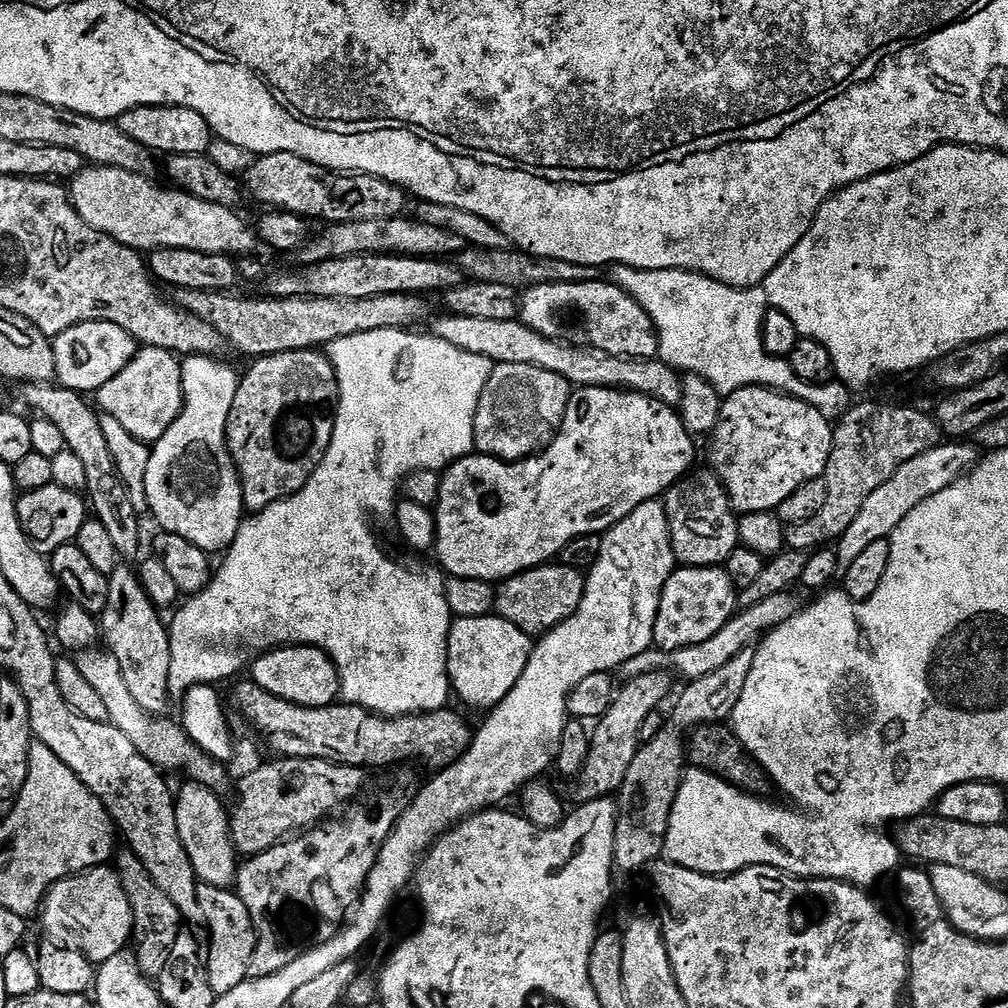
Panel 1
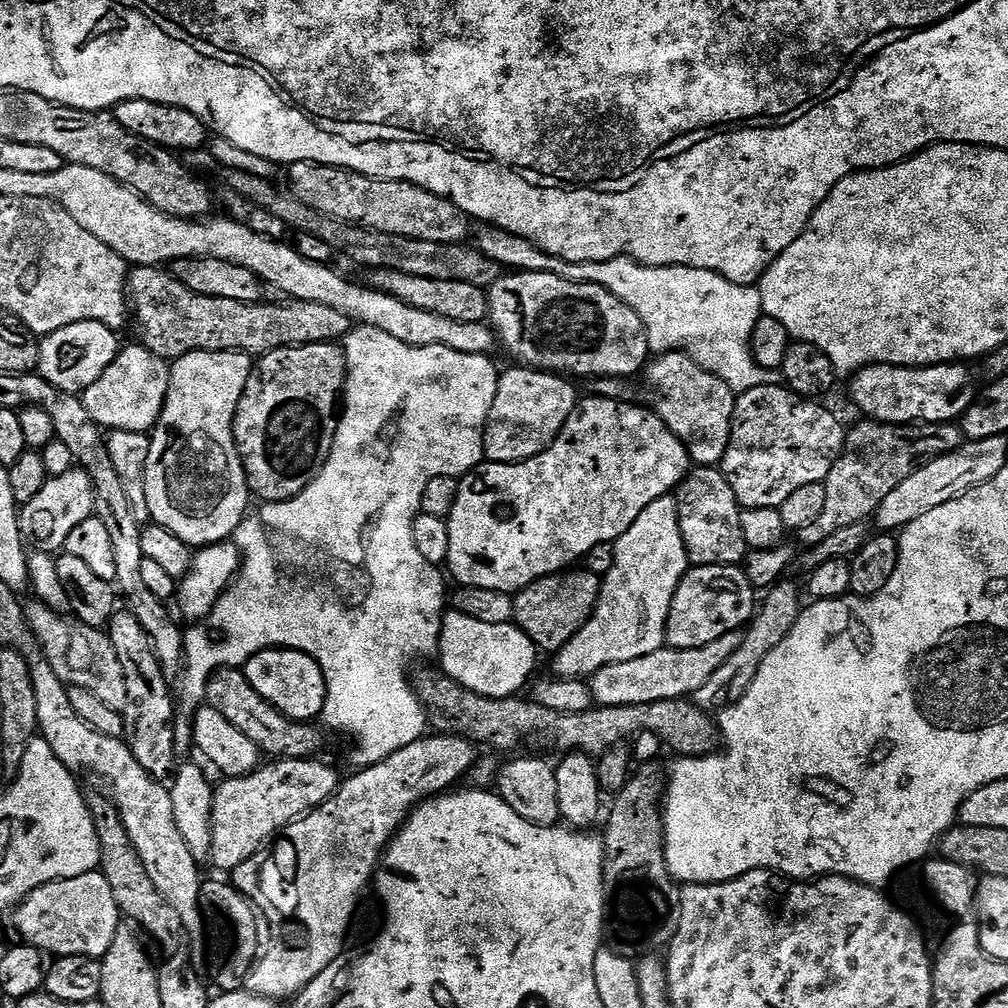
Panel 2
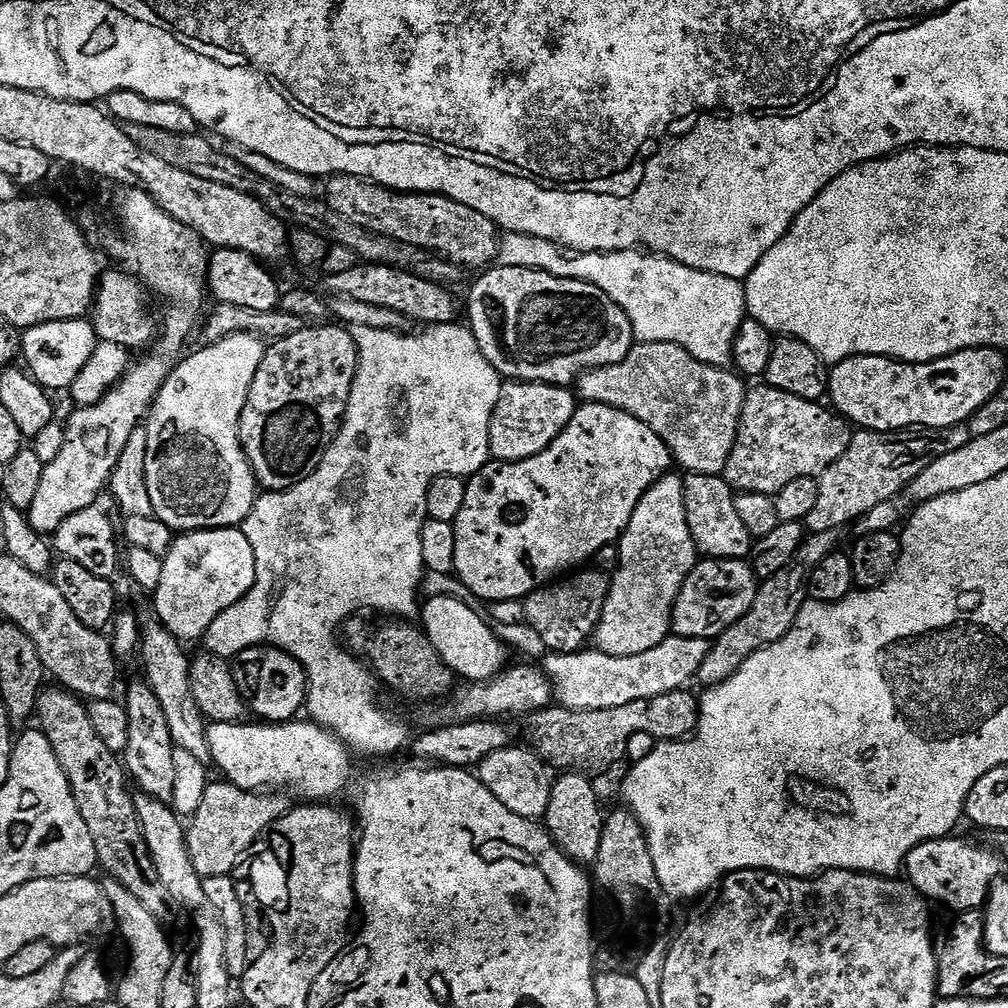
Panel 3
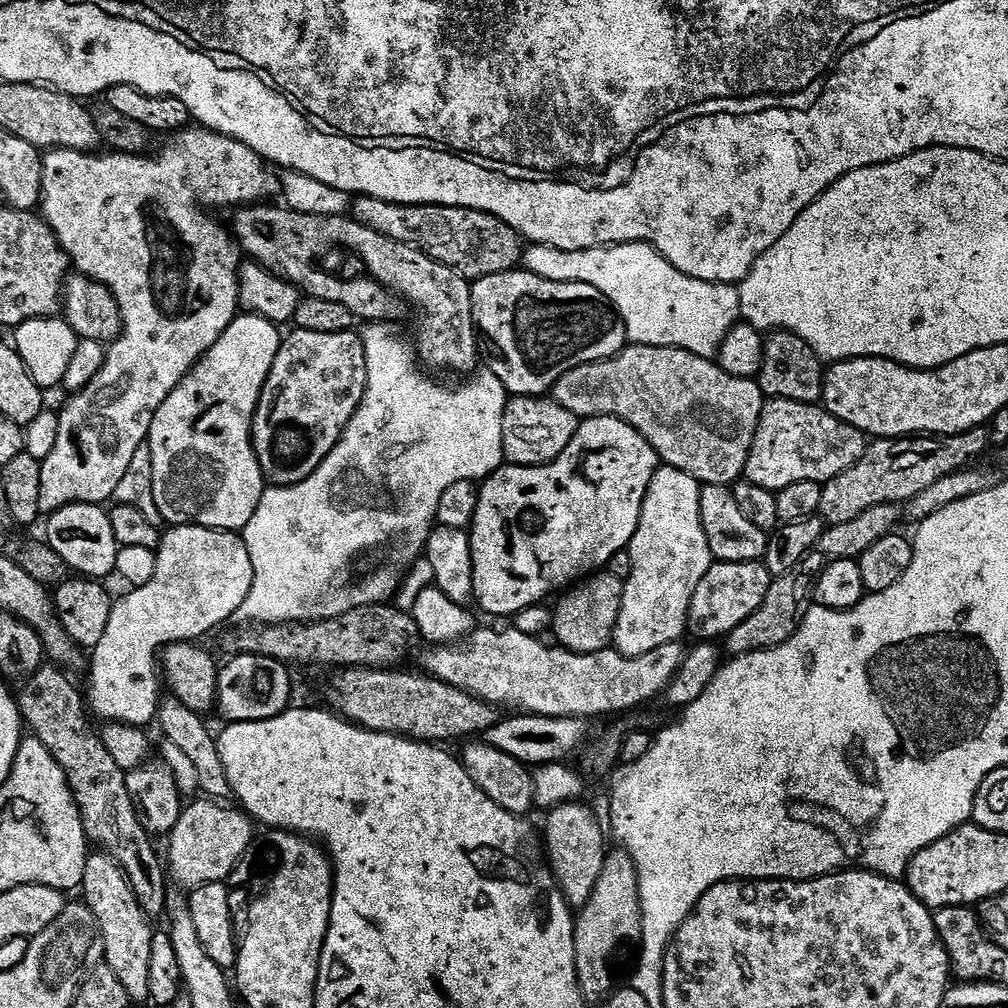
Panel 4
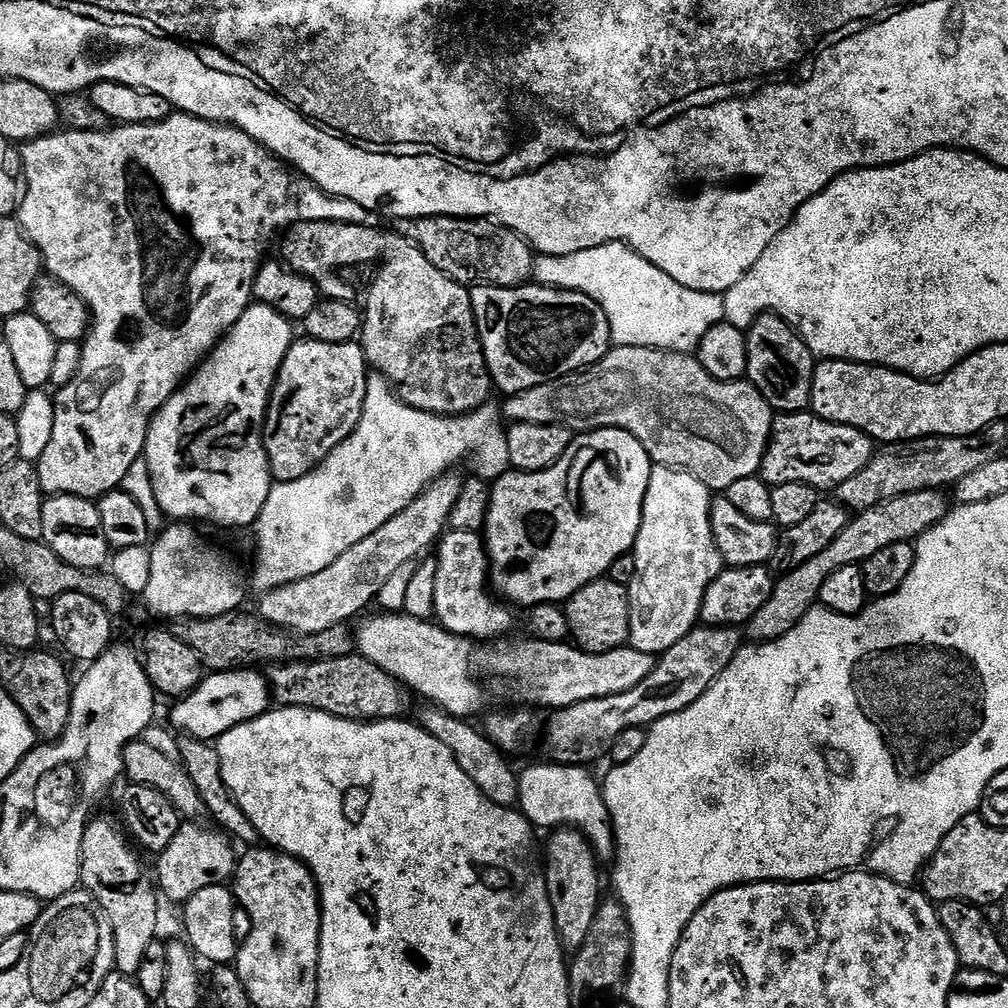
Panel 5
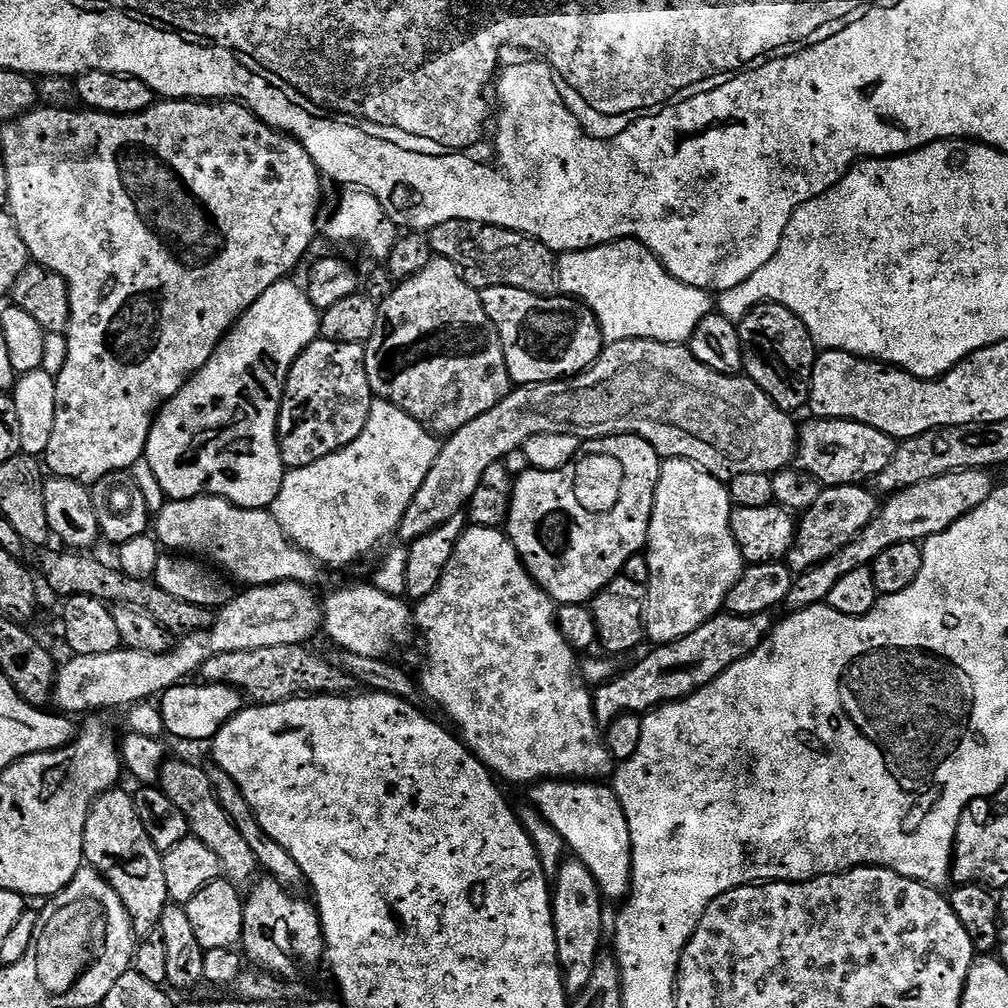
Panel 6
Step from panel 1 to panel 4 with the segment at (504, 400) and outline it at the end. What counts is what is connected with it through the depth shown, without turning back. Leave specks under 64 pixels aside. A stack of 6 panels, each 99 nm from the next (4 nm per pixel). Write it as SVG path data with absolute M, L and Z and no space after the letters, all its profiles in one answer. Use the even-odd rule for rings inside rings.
M543 396L513 397L503 415L503 452L508 464L536 467L560 456L573 440L581 419L555 400Z

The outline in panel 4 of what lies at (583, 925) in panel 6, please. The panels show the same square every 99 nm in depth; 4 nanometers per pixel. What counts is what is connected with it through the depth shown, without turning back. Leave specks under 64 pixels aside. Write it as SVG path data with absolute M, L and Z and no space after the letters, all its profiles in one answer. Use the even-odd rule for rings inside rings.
M584 802L559 804L557 808L551 809L547 816L544 832L542 828L542 844L546 849L548 866L555 874L562 894L573 909L583 909L590 896L594 894L594 886L598 886L598 874L602 874L606 855L600 820Z

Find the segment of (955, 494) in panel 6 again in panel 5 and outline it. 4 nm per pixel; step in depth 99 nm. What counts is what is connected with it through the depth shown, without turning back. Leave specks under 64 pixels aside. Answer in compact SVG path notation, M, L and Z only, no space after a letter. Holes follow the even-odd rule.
M931 488L930 490L918 490L914 493L902 494L901 497L890 498L881 504L870 506L864 511L857 511L849 519L846 530L822 550L815 558L810 558L810 562L802 562L802 566L785 571L784 577L775 581L770 598L758 614L754 614L746 625L746 632L752 635L751 639L756 642L765 640L777 640L789 632L794 625L814 607L820 599L822 584L836 570L842 570L842 566L851 564L863 565L882 546L894 546L895 544L907 544L919 540L926 530L931 528L948 515L950 503L944 497L943 491Z

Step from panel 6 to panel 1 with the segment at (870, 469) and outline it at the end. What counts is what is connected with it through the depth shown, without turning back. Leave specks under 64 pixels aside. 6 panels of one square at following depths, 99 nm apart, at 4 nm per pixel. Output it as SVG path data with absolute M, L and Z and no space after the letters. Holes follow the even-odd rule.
M757 386L743 388L723 397L720 421L710 434L712 445L708 448L708 460L712 463L709 464L711 471L715 472L728 492L732 511L737 514L775 512L779 504L786 502L786 498L798 490L798 486L821 479L832 453L833 431L829 417L822 415L814 406L793 396L786 396L783 392Z

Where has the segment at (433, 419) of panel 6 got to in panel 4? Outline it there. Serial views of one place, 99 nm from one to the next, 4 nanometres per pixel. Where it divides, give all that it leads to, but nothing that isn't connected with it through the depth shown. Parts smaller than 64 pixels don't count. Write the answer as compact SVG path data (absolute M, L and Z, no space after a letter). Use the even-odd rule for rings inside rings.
M244 206L237 211L240 213L236 216L234 232L242 241L245 257L303 289L309 297L342 304L355 319L365 323L395 324L404 319L408 308L390 291L397 292L424 315L416 328L414 351L425 369L433 373L472 374L477 371L476 359L482 356L482 344L472 313L472 284L467 276L439 264L410 244L386 238L378 234L378 230L370 230L370 226L362 226L362 222L351 215L311 216L294 212L287 206L268 207L272 206ZM332 244L345 248L345 253L361 256L370 276L346 281L335 273L316 270L315 260L322 259Z

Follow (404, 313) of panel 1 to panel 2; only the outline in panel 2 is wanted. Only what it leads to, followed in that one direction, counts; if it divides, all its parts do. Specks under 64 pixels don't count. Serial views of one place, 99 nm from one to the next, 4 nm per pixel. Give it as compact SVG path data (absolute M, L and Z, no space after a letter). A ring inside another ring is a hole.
M133 267L128 273L126 283L126 295L128 298L128 306L130 309L130 320L134 325L136 323L136 332L140 335L139 343L150 349L154 355L162 357L163 360L169 362L182 358L191 352L246 352L253 358L265 356L267 352L273 352L279 348L294 348L297 344L326 344L329 342L343 341L344 337L350 331L350 321L346 314L342 314L342 310L334 310L334 306L324 306L322 302L306 302L305 300L285 299L285 304L264 304L265 302L257 302L247 304L246 302L234 302L230 298L210 298L202 294L194 294L194 290L190 290L186 286L182 286L182 282L178 282L171 271L165 270L163 267L154 268Z

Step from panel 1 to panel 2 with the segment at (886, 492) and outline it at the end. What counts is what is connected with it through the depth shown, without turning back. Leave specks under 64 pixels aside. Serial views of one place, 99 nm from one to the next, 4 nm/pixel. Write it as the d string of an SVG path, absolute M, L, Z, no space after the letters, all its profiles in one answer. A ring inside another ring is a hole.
M1000 436L970 440L961 444L957 452L934 456L921 463L906 479L898 482L898 486L894 486L894 490L890 490L886 498L882 498L874 513L874 521L880 527L877 529L884 534L895 533L926 510L932 510L934 506L940 506L942 502L951 500L962 492L969 492L976 485L985 484L987 480L997 476L1006 464L1003 454L1000 453L1000 442Z

